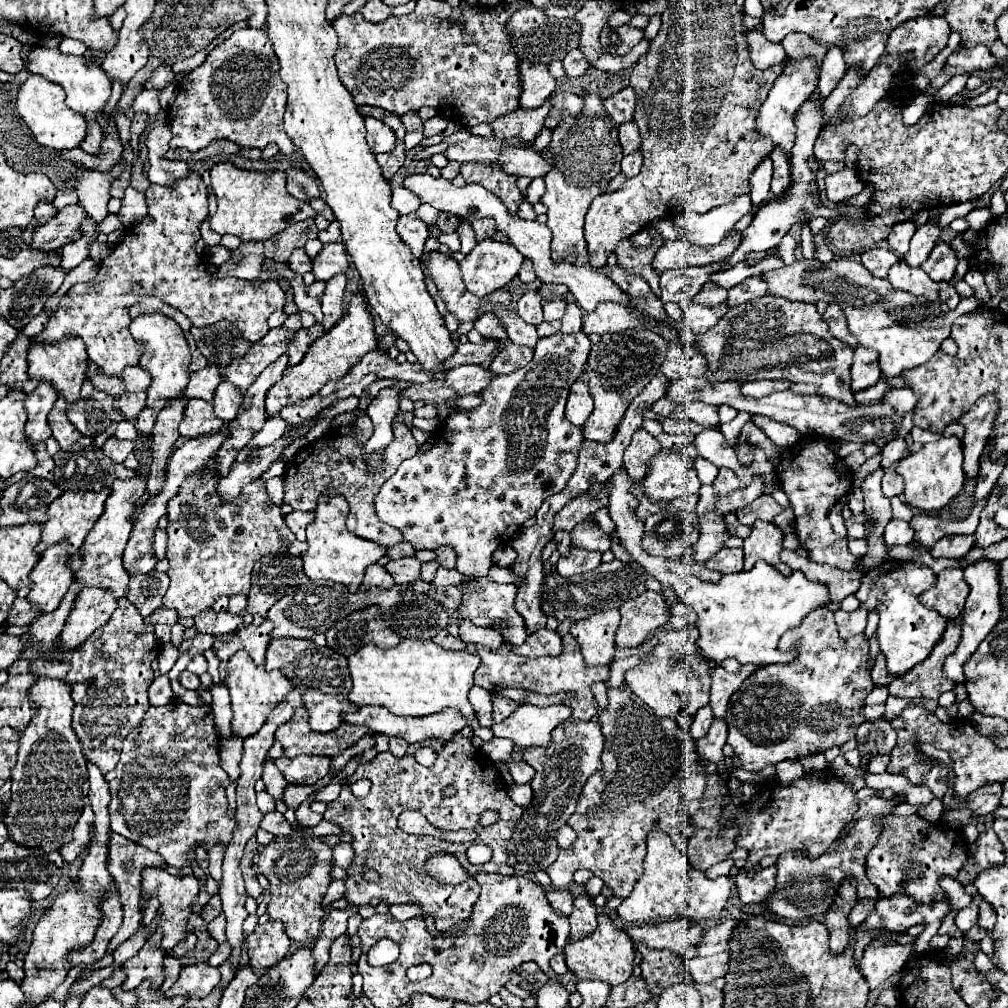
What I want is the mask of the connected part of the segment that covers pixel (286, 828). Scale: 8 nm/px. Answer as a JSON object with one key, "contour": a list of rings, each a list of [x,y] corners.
{"contour":[[[273,810],[273,812],[267,812],[261,820],[261,828],[271,832],[271,834],[289,834],[291,832],[291,824],[283,818],[281,812]]]}

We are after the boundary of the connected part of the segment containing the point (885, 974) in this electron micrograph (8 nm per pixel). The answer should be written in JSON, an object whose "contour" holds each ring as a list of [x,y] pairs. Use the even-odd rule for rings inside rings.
{"contour":[[[873,940],[865,956],[861,960],[861,974],[869,982],[869,988],[875,990],[879,984],[883,984],[887,978],[891,978],[895,972],[899,972],[907,958],[913,952],[913,944],[899,944],[899,942],[883,942]]]}

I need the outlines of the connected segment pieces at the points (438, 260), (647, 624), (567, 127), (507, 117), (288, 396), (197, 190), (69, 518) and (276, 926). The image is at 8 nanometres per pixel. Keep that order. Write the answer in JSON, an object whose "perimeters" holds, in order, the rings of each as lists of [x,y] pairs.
{"perimeters":[[[[433,252],[425,260],[425,264],[427,264],[427,268],[433,276],[433,282],[439,288],[441,298],[447,304],[447,310],[451,314],[455,314],[459,318],[459,322],[477,320],[479,318],[477,310],[485,304],[485,300],[479,298],[479,296],[473,296],[463,286],[459,264],[453,258],[449,258],[445,254],[439,254],[439,252]]],[[[643,592],[639,598],[627,600],[621,612],[621,624],[615,634],[617,648],[633,648],[639,646],[649,632],[667,624],[671,618],[671,610],[665,600],[657,592]]],[[[597,92],[583,94],[583,108],[577,116],[563,114],[563,120],[553,130],[551,144],[545,150],[551,150],[551,170],[545,176],[545,194],[541,202],[549,208],[547,226],[553,232],[551,254],[553,260],[567,260],[575,266],[589,266],[587,262],[587,246],[583,236],[583,220],[591,200],[607,190],[607,184],[621,172],[619,164],[623,160],[617,124],[603,108],[603,98]]],[[[549,100],[535,110],[515,110],[509,114],[503,114],[501,118],[491,122],[491,130],[495,134],[495,138],[499,138],[501,142],[507,142],[509,138],[517,138],[521,142],[521,146],[529,146],[537,134],[543,128],[543,122],[547,118],[551,110]]],[[[357,292],[349,304],[347,314],[343,316],[341,322],[335,324],[333,330],[325,332],[321,338],[317,338],[311,344],[311,350],[305,354],[303,362],[297,366],[287,366],[287,370],[283,372],[283,378],[267,392],[265,398],[265,410],[269,416],[277,414],[281,408],[285,408],[287,404],[297,404],[313,394],[317,394],[329,380],[339,380],[343,378],[353,364],[359,362],[359,358],[371,350],[377,350],[377,340],[373,334],[373,324],[371,324],[371,314],[367,308],[367,302],[363,298],[361,292]]],[[[189,172],[185,178],[177,180],[173,186],[151,184],[151,188],[147,188],[145,196],[147,196],[147,204],[149,204],[149,214],[145,216],[145,220],[125,232],[123,242],[117,244],[115,250],[111,252],[111,256],[107,256],[101,262],[99,272],[91,282],[75,284],[61,298],[61,302],[53,310],[53,316],[49,318],[45,330],[41,334],[37,334],[35,340],[57,342],[65,334],[75,334],[75,336],[83,338],[89,360],[95,362],[103,374],[119,376],[125,366],[135,366],[139,362],[139,354],[143,350],[143,346],[139,346],[139,342],[135,342],[129,332],[129,324],[131,324],[129,308],[143,296],[157,296],[165,304],[171,304],[173,308],[183,312],[193,322],[193,326],[203,328],[203,326],[211,326],[219,320],[227,320],[241,330],[243,338],[247,338],[249,342],[259,342],[269,332],[267,318],[271,316],[271,312],[281,310],[285,306],[285,292],[273,280],[263,282],[257,288],[249,280],[215,278],[211,274],[213,266],[205,264],[203,256],[195,254],[195,242],[201,238],[199,226],[207,216],[207,186],[203,184],[201,174]]],[[[103,488],[101,492],[91,492],[91,490],[79,490],[79,492],[73,492],[73,490],[67,490],[63,492],[57,500],[51,502],[47,514],[49,514],[49,520],[43,524],[43,534],[41,534],[41,542],[37,544],[37,554],[45,552],[49,546],[57,544],[59,540],[67,540],[69,544],[69,554],[75,554],[85,536],[91,532],[93,524],[99,520],[99,516],[103,514],[103,508],[105,508],[105,500],[107,496],[111,494],[111,488]]],[[[281,922],[259,924],[253,934],[247,936],[249,942],[249,964],[253,970],[269,970],[277,966],[291,948],[291,940]]]]}

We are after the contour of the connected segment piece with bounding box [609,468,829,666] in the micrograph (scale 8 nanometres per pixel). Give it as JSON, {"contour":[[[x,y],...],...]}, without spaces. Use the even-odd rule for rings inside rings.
{"contour":[[[621,468],[611,476],[611,494],[609,494],[609,514],[615,522],[617,536],[621,546],[631,554],[631,558],[641,564],[647,574],[651,574],[661,586],[673,588],[683,602],[695,608],[699,620],[699,648],[701,652],[711,658],[715,664],[721,664],[725,658],[737,658],[739,664],[785,664],[799,656],[797,650],[781,652],[777,648],[779,638],[799,626],[803,618],[817,610],[819,606],[829,604],[829,588],[821,582],[811,582],[805,578],[803,572],[793,572],[791,576],[783,576],[767,562],[757,562],[749,572],[727,574],[719,582],[703,582],[697,580],[681,560],[665,560],[649,556],[643,546],[643,520],[635,514],[639,500],[629,494],[633,480],[627,478],[627,472]]]}

